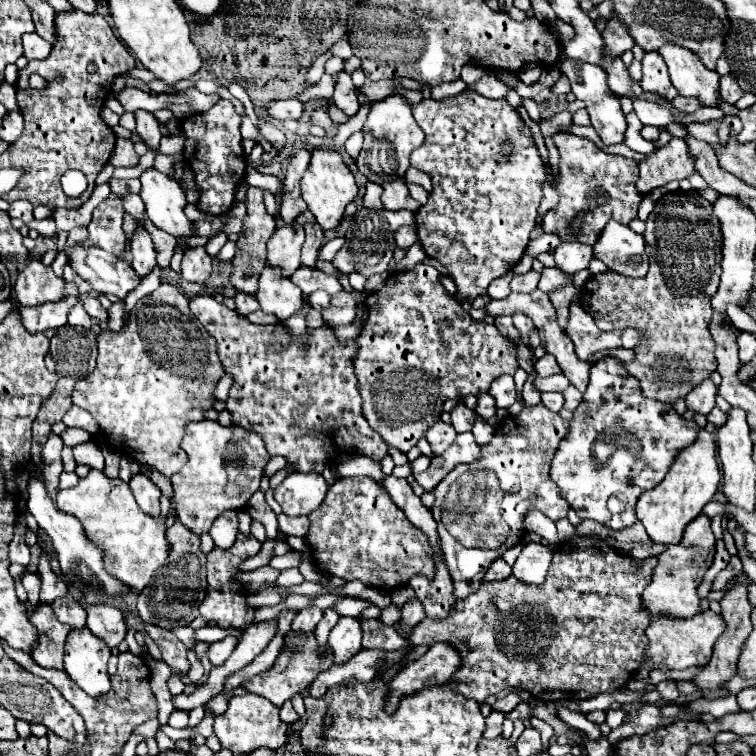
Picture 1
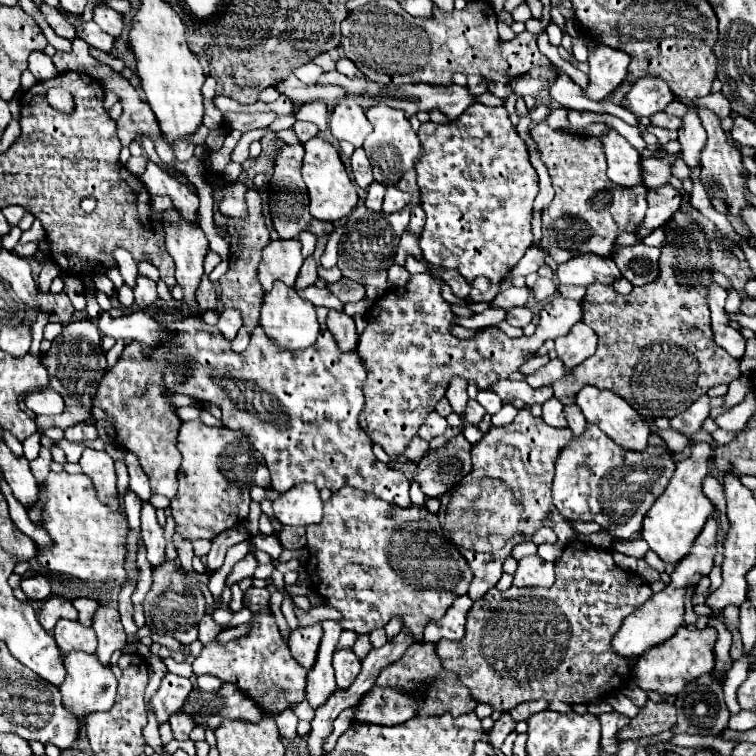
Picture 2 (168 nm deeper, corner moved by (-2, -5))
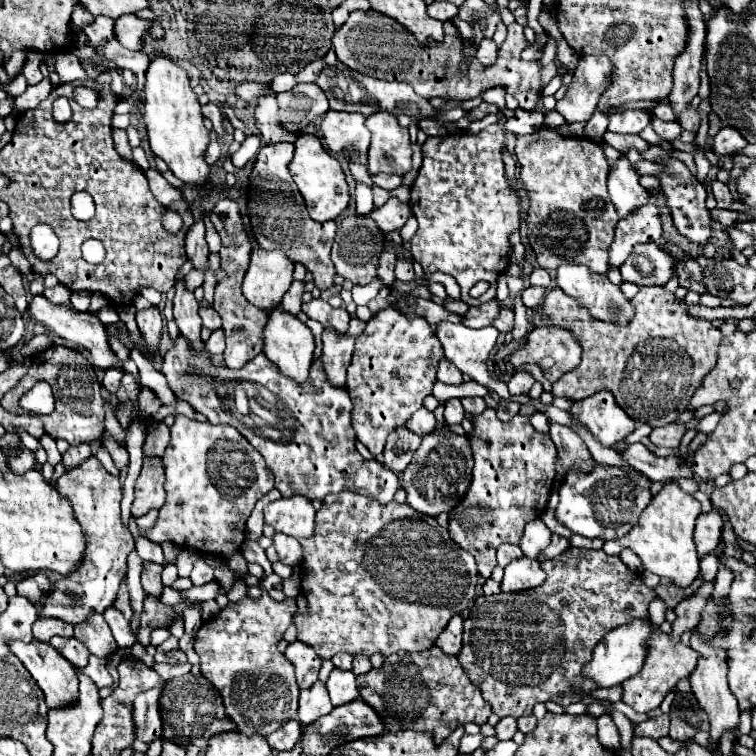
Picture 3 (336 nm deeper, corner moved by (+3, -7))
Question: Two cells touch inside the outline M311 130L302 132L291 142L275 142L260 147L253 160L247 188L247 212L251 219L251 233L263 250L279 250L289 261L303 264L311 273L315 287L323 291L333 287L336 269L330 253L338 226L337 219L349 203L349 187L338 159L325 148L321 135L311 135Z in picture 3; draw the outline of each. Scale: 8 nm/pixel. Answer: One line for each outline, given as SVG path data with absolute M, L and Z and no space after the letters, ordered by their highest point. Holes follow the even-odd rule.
M308 130L300 133L293 142L294 155L288 168L293 182L303 197L309 215L313 221L324 223L337 219L345 211L349 203L350 192L338 159L326 150L321 135L316 133L317 137L315 137L310 132L313 131Z
M275 142L260 147L253 160L247 188L247 212L251 219L251 233L263 250L279 250L289 261L303 264L311 273L315 287L323 291L333 287L336 269L330 253L338 226L335 220L319 223L309 215L303 197L293 182L289 163L293 160L291 142Z

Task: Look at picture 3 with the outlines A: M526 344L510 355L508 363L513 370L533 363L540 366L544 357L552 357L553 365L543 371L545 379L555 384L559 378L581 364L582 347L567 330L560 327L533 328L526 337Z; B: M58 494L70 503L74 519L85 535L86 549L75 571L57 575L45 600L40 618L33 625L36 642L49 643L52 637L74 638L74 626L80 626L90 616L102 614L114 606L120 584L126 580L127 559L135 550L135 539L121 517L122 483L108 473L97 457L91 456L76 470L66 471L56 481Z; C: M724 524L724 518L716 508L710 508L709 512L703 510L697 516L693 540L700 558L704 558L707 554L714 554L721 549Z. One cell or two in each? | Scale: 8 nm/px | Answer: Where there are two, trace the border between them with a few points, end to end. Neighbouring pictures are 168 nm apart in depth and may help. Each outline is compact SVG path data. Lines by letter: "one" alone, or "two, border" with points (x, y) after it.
A: one
B: two, border (40, 618), (57, 618), (73, 626)
C: one

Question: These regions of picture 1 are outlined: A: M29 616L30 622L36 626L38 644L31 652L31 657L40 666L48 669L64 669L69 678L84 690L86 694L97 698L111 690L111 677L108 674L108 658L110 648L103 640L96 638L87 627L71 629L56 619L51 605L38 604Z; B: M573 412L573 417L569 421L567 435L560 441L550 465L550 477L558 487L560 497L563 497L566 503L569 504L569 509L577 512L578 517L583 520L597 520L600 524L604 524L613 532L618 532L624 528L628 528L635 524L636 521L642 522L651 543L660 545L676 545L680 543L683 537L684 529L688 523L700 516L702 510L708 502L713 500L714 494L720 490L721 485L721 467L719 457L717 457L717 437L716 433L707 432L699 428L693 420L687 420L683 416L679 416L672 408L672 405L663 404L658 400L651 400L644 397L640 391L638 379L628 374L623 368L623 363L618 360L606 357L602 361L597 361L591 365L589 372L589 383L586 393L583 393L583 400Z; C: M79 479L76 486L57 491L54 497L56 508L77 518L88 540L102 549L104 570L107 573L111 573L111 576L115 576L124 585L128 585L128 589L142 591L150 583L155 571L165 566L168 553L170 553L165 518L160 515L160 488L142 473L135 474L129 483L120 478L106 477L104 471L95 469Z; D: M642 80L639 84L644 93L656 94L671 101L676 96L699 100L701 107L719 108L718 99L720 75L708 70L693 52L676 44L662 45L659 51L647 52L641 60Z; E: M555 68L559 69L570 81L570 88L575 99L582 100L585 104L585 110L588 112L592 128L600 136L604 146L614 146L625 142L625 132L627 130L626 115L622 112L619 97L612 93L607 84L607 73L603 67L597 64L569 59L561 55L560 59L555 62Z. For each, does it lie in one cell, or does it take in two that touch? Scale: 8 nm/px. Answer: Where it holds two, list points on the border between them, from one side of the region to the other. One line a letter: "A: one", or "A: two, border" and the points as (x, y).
A: two, border (71, 629), (67, 633), (64, 643), (63, 668)
B: two, border (701, 429), (695, 440), (675, 458), (665, 476), (637, 499), (635, 514), (638, 520)
C: two, border (129, 483), (128, 486), (137, 505), (148, 515), (160, 516)
D: two, border (659, 51), (658, 55), (667, 67), (668, 78), (679, 95)
E: one

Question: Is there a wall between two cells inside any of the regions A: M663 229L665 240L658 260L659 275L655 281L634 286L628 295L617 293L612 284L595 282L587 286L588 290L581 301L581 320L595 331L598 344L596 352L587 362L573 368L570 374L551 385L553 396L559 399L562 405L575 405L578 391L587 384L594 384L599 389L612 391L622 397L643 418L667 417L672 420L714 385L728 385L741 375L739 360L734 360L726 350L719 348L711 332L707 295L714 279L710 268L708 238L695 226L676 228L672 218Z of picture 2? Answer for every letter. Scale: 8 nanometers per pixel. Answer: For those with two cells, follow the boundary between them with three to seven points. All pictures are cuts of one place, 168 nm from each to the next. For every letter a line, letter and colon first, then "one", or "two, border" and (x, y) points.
A: one

